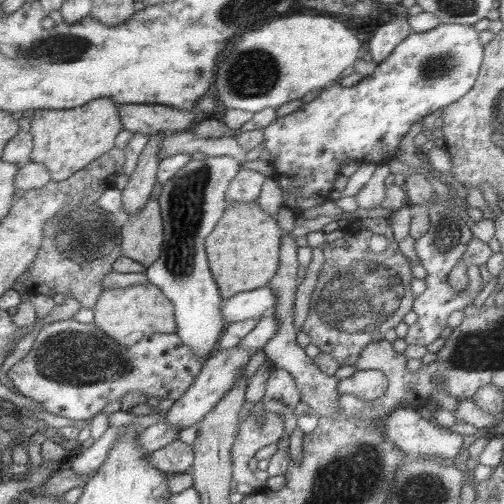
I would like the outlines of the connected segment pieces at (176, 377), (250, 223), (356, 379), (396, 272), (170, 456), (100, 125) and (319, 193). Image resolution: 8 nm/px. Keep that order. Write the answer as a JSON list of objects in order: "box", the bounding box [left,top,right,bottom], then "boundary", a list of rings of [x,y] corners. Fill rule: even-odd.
[{"box":[6,319,206,421],"boundary":[[[73,319],[44,325],[35,337],[30,351],[6,372],[12,387],[23,396],[41,404],[43,410],[73,421],[86,420],[99,412],[110,400],[121,400],[129,391],[141,392],[147,397],[177,400],[197,376],[206,358],[194,356],[175,334],[146,334],[133,346],[121,346],[102,333],[95,324],[79,324]]]},{"box":[204,202,282,301],"boundary":[[[256,202],[231,203],[225,206],[221,219],[217,221],[213,231],[205,238],[204,250],[209,270],[217,285],[220,297],[223,301],[231,298],[238,292],[250,291],[268,284],[278,267],[279,242],[282,230],[276,224],[274,217],[269,217]]]},{"box":[335,370,387,400],"boundary":[[[356,370],[351,376],[339,379],[335,390],[339,394],[354,394],[361,400],[375,400],[386,389],[387,377],[379,370]]]},{"box":[301,217,414,366],"boundary":[[[384,217],[349,220],[339,228],[341,238],[330,241],[322,247],[322,267],[311,293],[309,311],[301,324],[301,329],[309,336],[311,344],[318,346],[321,353],[333,357],[340,366],[354,365],[366,344],[383,339],[385,331],[394,329],[411,311],[414,297],[409,289],[409,281],[413,277],[409,270],[409,263],[394,242],[389,221]],[[373,234],[387,239],[388,247],[383,252],[375,253],[367,248],[369,238]]]},{"box":[147,438,193,475],"boundary":[[[178,438],[147,454],[147,464],[151,464],[169,475],[189,472],[193,463],[192,445],[185,444]]]},{"box":[30,97,123,181],"boundary":[[[103,97],[67,110],[35,110],[30,119],[30,160],[41,163],[49,171],[50,181],[66,180],[114,147],[116,136],[123,129],[118,118],[118,105],[112,98]]]},{"box":[263,23,484,217],"boundary":[[[441,23],[427,32],[411,31],[389,56],[377,63],[371,74],[355,85],[329,84],[317,97],[303,103],[291,114],[275,117],[264,128],[263,143],[269,152],[268,163],[274,168],[271,178],[281,189],[283,206],[301,217],[305,210],[334,198],[333,183],[340,174],[339,167],[349,158],[376,166],[393,159],[399,150],[400,138],[407,134],[414,122],[455,102],[473,86],[484,51],[484,45],[477,41],[477,33],[469,25]]]}]

